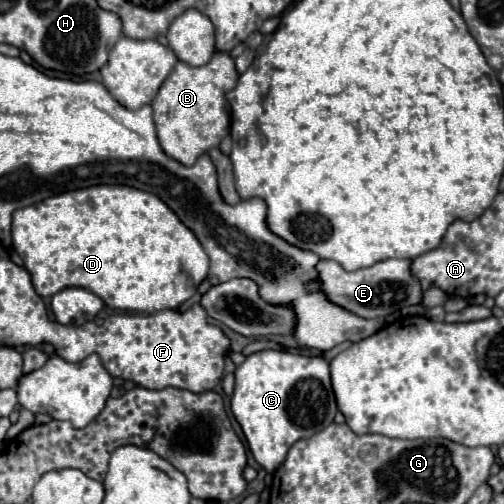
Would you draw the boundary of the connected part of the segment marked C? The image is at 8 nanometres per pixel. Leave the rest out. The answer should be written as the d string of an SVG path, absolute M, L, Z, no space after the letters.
M262 350L250 354L234 372L236 386L230 398L230 410L248 440L254 460L274 472L290 446L334 422L338 412L332 394L328 362L320 356L302 356L278 350Z

